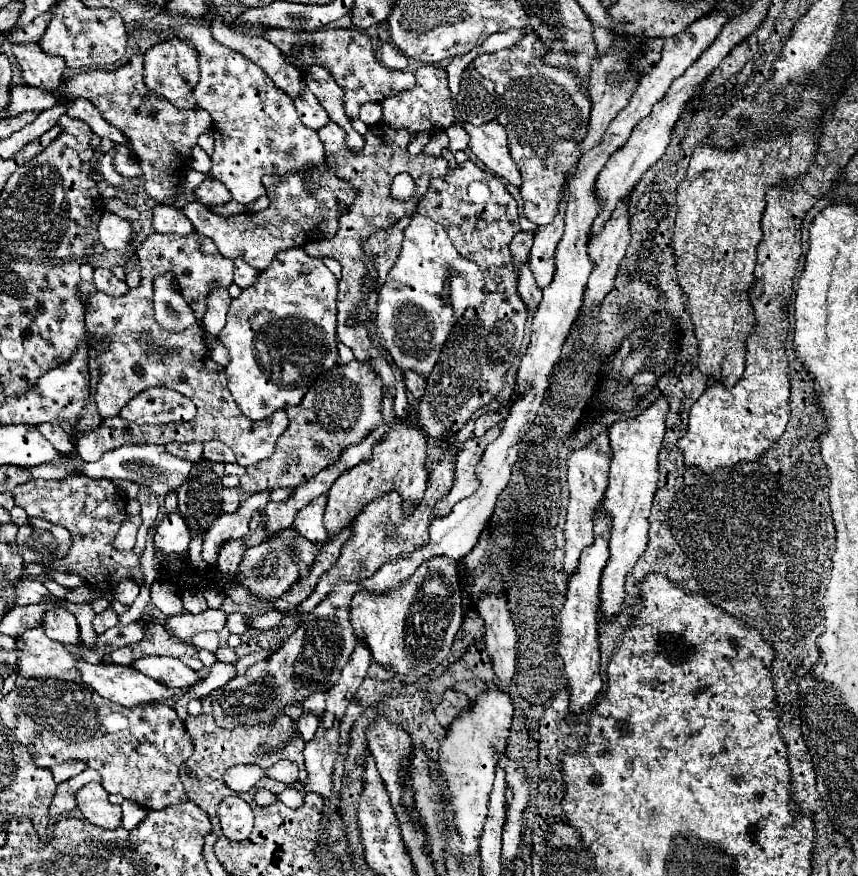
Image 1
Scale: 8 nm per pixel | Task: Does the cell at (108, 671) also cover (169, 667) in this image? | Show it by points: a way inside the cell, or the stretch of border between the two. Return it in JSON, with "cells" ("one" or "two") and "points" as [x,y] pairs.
{"cells":"two","points":[[132,665],[133,668],[142,672],[145,676],[157,680],[159,684],[165,685],[167,688],[181,689]]}

